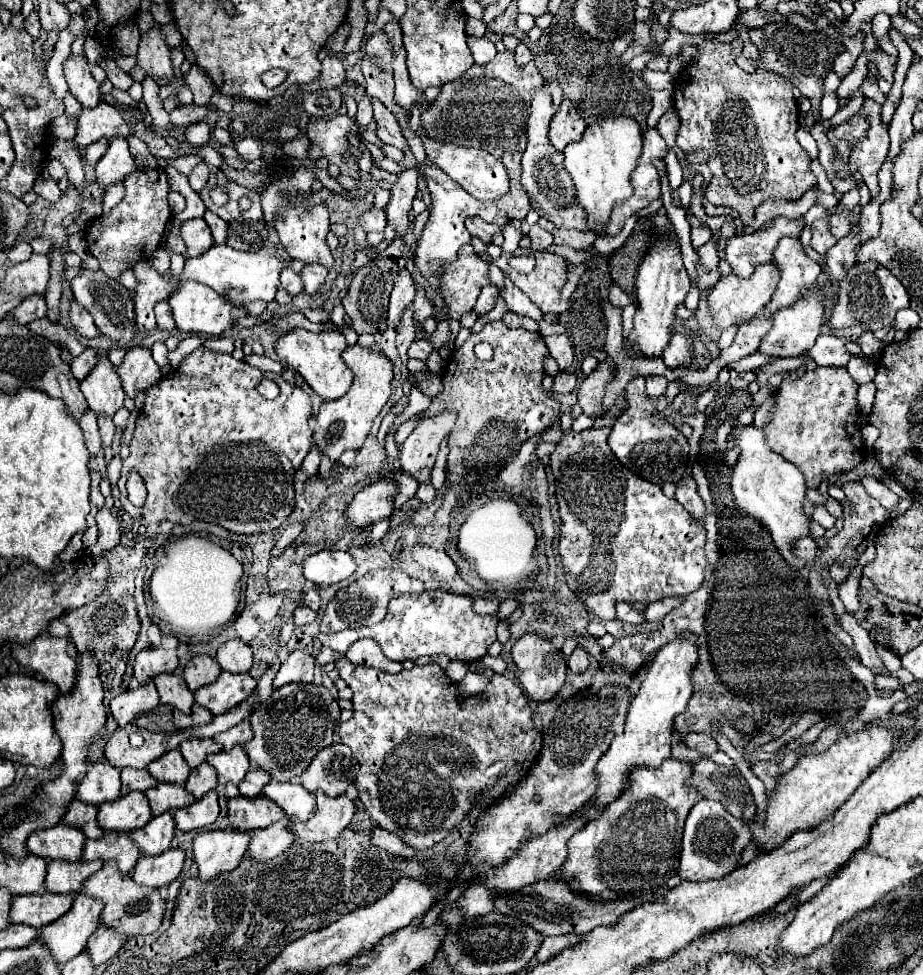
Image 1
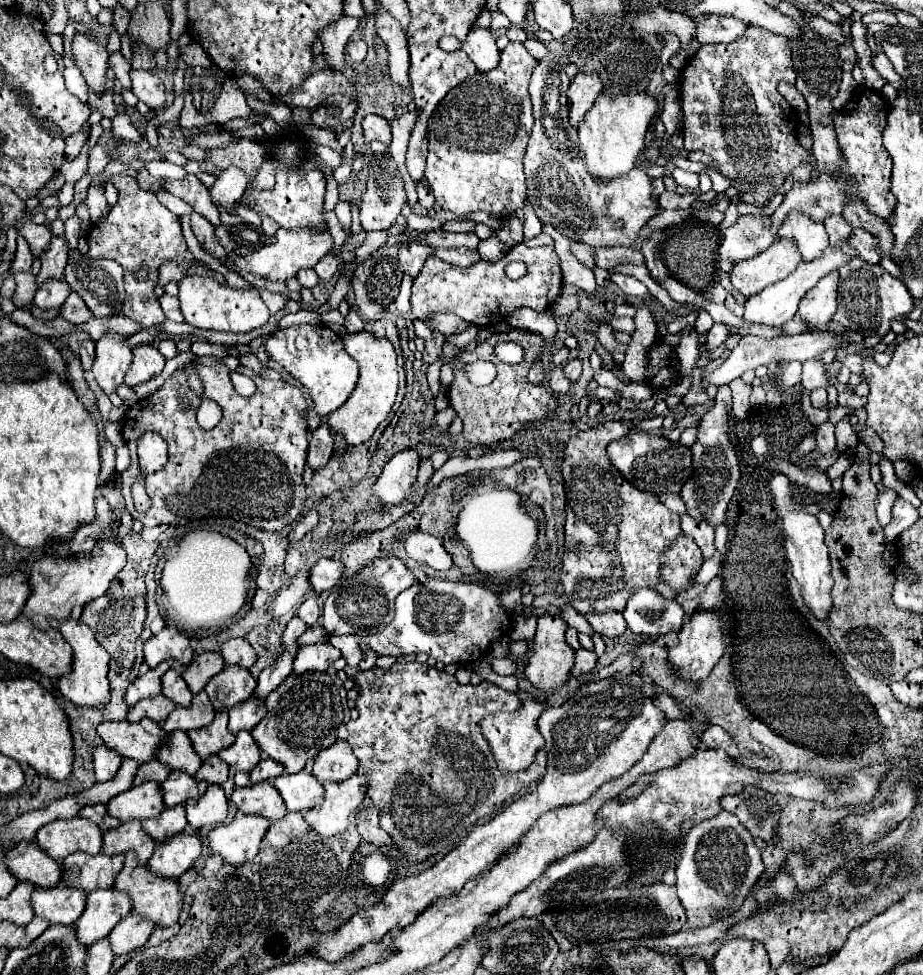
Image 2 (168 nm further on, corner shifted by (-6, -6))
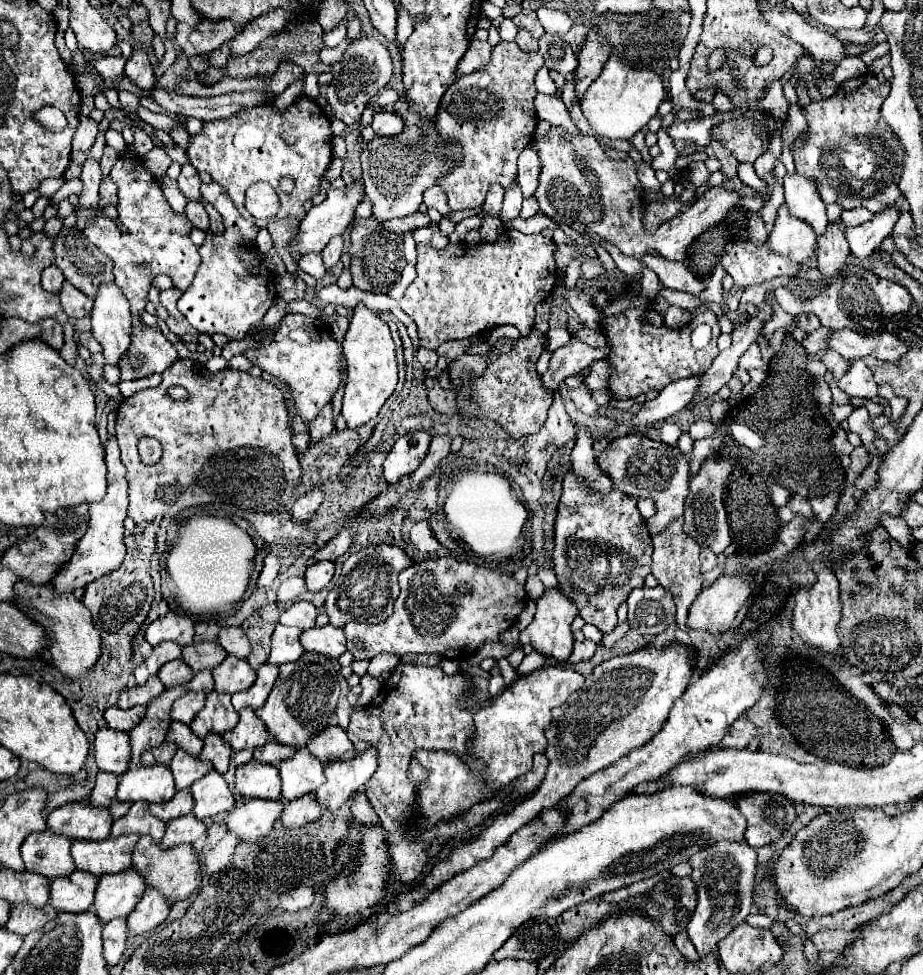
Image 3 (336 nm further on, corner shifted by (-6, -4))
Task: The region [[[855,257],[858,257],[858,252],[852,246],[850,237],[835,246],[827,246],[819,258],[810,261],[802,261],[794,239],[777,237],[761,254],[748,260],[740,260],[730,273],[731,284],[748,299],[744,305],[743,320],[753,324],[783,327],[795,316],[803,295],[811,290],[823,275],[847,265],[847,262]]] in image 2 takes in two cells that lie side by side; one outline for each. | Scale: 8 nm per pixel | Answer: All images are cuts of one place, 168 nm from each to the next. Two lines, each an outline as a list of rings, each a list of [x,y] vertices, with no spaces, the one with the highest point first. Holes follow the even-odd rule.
[[[777,237],[776,241],[753,258],[740,260],[730,273],[731,284],[747,299],[770,284],[788,278],[801,263],[795,240]]]
[[[847,237],[843,242],[835,246],[827,246],[819,258],[810,261],[801,261],[792,274],[776,284],[770,284],[757,294],[751,296],[744,305],[743,320],[753,324],[764,324],[772,327],[783,327],[788,320],[791,320],[799,307],[799,302],[815,283],[823,275],[829,274],[832,270],[839,269],[840,266],[847,265],[852,258],[858,257],[858,252]]]

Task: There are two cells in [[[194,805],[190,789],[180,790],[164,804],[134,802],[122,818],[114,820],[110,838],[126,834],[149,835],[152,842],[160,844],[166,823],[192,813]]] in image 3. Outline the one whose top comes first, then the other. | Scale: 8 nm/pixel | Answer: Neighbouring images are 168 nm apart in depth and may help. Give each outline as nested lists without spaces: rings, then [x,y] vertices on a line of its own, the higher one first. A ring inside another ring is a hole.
[[[190,789],[180,790],[173,795],[171,800],[164,804],[150,804],[148,811],[151,813],[151,816],[162,820],[163,823],[170,823],[175,818],[192,813],[193,805],[194,800]]]
[[[134,802],[122,818],[114,820],[110,838],[117,838],[126,834],[149,835],[152,842],[160,844],[165,833],[166,823],[158,820],[148,811],[150,803]]]

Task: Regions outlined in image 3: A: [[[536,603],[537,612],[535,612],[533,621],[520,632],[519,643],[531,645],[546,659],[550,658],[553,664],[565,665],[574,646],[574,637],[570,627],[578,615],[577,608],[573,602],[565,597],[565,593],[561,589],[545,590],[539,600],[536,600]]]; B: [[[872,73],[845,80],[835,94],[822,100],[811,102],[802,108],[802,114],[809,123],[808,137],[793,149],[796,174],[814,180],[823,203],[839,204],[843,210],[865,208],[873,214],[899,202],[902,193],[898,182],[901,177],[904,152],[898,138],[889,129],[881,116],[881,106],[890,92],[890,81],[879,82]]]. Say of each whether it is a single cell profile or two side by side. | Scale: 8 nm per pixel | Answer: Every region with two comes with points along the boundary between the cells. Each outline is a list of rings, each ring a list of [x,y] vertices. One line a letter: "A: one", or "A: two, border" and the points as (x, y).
A: one
B: one

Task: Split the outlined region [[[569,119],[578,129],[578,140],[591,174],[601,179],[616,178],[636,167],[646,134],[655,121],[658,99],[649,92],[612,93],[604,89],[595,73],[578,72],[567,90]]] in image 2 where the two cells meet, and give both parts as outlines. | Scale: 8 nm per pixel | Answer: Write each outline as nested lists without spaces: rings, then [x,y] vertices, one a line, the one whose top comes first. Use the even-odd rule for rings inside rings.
[[[578,72],[575,78],[570,80],[567,90],[569,119],[575,129],[578,129],[578,122],[581,122],[585,114],[591,110],[603,89],[603,81],[595,73]]]
[[[603,89],[581,122],[578,140],[585,155],[585,165],[591,174],[601,179],[616,178],[636,167],[646,134],[655,121],[658,99],[649,92],[612,93]]]

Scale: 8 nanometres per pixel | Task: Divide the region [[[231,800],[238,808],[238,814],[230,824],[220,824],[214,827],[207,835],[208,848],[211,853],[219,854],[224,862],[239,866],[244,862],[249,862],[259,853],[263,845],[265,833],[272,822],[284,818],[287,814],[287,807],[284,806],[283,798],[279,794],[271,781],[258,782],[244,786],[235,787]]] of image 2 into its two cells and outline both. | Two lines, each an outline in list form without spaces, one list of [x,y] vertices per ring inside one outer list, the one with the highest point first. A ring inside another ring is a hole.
[[[271,781],[250,784],[244,788],[235,787],[231,800],[240,813],[259,814],[271,823],[284,818],[288,811]]]
[[[238,812],[230,824],[220,824],[207,835],[211,853],[219,854],[224,862],[239,866],[259,853],[271,822],[259,814]]]

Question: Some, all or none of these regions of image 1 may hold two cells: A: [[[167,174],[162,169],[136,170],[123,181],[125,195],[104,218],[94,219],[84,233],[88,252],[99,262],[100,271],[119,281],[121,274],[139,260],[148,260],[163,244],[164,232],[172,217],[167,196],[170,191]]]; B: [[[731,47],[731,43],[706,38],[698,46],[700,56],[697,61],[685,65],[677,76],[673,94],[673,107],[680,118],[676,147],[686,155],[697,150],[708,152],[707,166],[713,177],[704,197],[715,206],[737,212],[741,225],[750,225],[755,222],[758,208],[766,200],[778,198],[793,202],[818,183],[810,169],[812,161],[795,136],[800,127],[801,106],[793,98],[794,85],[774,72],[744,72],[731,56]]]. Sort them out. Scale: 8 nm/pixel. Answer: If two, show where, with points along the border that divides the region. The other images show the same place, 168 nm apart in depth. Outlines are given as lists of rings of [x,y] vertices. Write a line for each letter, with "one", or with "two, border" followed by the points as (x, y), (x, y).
A: one
B: one

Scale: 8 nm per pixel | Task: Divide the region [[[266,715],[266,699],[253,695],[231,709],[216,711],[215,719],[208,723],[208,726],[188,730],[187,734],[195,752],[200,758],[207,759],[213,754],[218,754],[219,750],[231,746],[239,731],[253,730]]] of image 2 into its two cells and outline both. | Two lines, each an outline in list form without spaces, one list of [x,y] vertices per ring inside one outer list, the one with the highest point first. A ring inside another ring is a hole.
[[[251,698],[228,709],[228,727],[236,735],[241,730],[251,731],[267,715],[266,699]]]
[[[228,709],[216,711],[215,719],[208,723],[208,726],[188,730],[187,734],[192,741],[193,749],[202,759],[218,754],[219,750],[228,748],[236,739],[236,735],[229,731]]]

